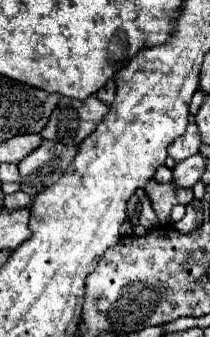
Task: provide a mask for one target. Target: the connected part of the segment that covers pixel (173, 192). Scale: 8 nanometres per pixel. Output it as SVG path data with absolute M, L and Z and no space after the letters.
M150 179L150 183L144 189L148 191L148 195L152 199L154 213L158 215L162 225L170 225L172 223L170 211L172 211L174 205L178 205L178 203L188 205L194 199L192 189L188 189L188 187L176 187L174 183L158 183L158 181Z

